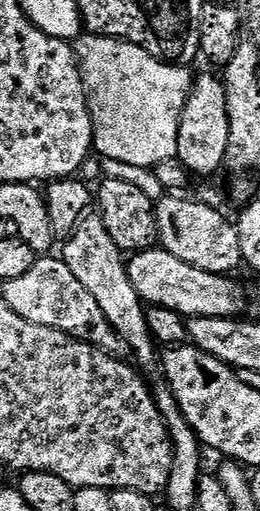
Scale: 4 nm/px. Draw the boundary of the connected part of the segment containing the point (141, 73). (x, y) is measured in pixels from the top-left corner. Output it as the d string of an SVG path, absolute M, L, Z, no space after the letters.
M82 35L76 41L75 51L81 65L81 77L85 83L85 90L89 94L89 109L93 115L93 143L96 151L98 153L101 151L109 160L118 160L119 163L130 164L133 168L149 168L149 170L153 170L156 169L158 164L172 161L177 155L177 135L181 125L181 111L185 109L185 101L188 100L191 91L190 69L176 64L167 64L164 60L156 60L154 56L147 54L139 46L126 44L123 40L111 40L108 36Z

